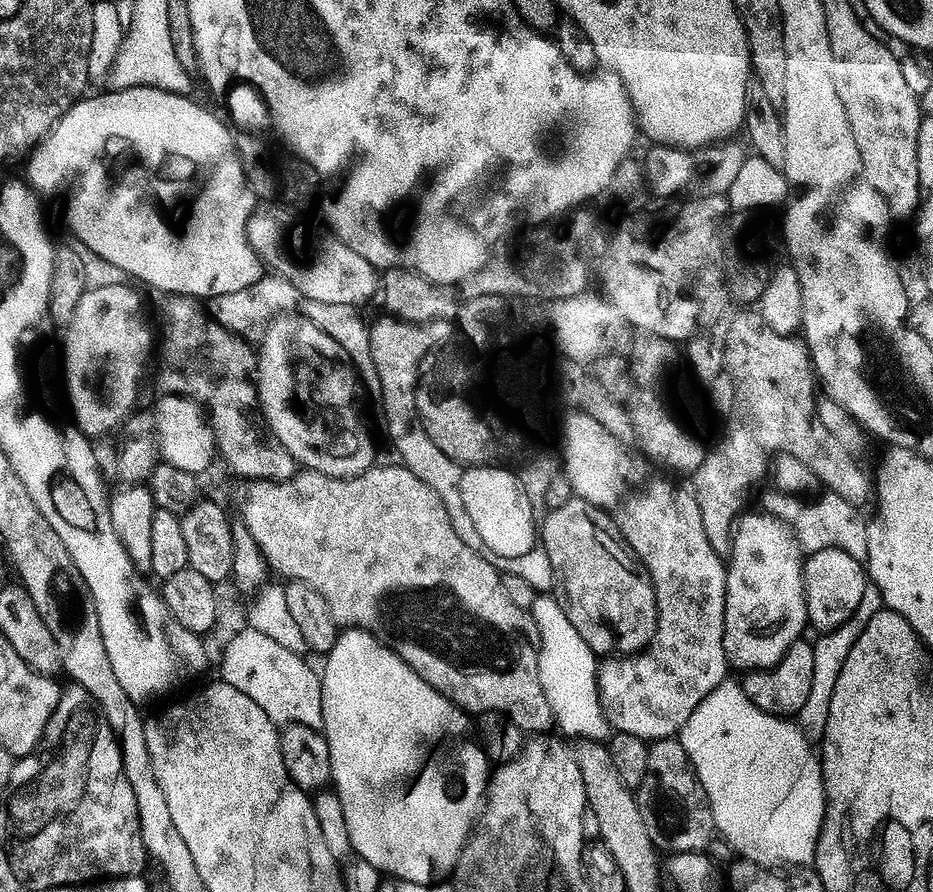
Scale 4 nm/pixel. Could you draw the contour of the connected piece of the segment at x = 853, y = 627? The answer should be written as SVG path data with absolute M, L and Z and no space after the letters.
M870 582L864 587L862 600L858 602L858 608L854 610L854 614L850 614L850 618L846 622L842 622L842 626L832 629L831 632L823 633L819 637L820 641L812 644L814 674L810 677L810 695L806 697L806 703L802 705L802 710L798 713L798 723L809 741L816 742L823 737L826 730L826 718L830 718L830 698L834 695L834 682L838 682L838 670L842 670L842 662L846 662L846 654L850 654L850 650L854 646L858 634L862 634L866 622L870 622L870 618L874 618L874 614L883 603L884 599L878 586Z

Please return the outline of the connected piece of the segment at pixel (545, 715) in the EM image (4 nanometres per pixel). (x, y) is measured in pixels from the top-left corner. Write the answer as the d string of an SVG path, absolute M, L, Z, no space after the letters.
M400 464L373 466L367 472L358 473L357 476L331 476L311 470L300 470L289 480L231 479L221 482L220 492L224 496L233 496L236 499L236 504L240 507L239 523L244 524L250 538L254 538L269 569L273 573L285 576L280 577L285 581L310 586L310 590L314 590L314 594L318 594L318 598L326 602L326 610L336 623L337 629L360 628L368 632L375 640L385 644L391 652L398 654L398 658L402 658L402 662L406 662L406 666L410 666L410 670L414 670L414 674L418 674L422 682L441 692L447 700L463 708L465 713L497 712L499 716L514 722L514 726L518 726L525 734L544 734L551 729L548 727L553 727L550 702L546 702L546 694L542 694L542 682L538 678L538 641L533 632L534 625L529 613L507 600L499 582L501 573L496 571L493 564L486 562L486 558L470 550L470 546L466 546L462 538L458 538L458 530L454 530L450 522L450 514L442 498L438 498L438 494L434 494L434 490L430 490L430 486L426 486L426 482L418 478L418 474Z

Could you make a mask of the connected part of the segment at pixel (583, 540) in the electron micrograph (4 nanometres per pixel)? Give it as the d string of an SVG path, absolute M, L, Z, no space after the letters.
M573 498L558 509L545 512L543 520L539 521L540 541L544 543L546 558L550 558L550 570L560 605L566 618L570 618L570 626L582 634L582 642L586 642L586 646L597 654L631 654L646 640L644 619L647 616L649 619L654 608L652 580L623 539L613 529L613 533L608 529L613 524L613 517L605 509Z

